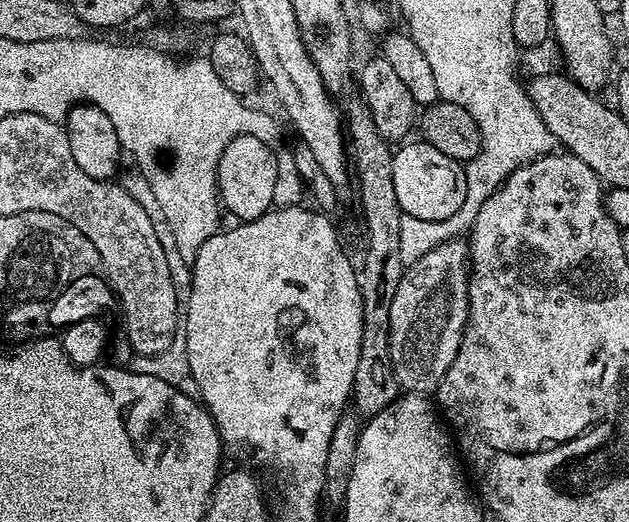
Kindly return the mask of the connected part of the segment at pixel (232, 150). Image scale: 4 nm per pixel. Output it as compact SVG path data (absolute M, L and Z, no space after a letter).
M240 133L226 143L216 168L216 188L221 206L229 209L237 222L253 221L273 208L274 183L278 183L278 163L269 142Z

